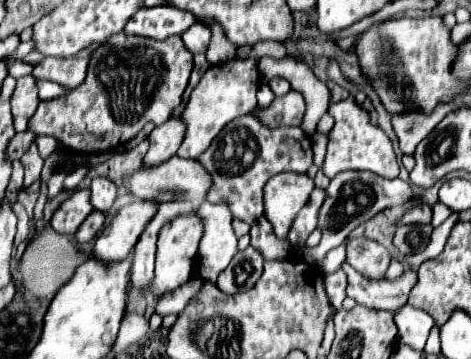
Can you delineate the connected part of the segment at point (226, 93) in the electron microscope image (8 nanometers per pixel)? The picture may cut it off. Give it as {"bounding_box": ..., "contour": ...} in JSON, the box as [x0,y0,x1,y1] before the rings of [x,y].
{"bounding_box":[178,60,260,158],"contour":[[[228,60],[220,64],[212,64],[198,86],[192,90],[188,106],[182,112],[182,122],[186,124],[186,138],[178,150],[182,158],[198,158],[204,150],[208,150],[214,136],[234,118],[244,116],[256,108],[256,90],[260,86],[256,60]]]}

